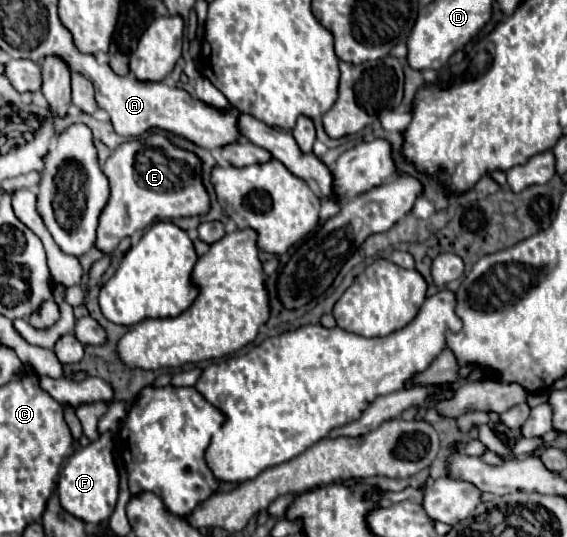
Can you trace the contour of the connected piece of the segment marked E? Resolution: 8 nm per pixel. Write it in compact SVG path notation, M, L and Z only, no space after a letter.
M148 134L132 142L120 144L102 166L110 182L110 198L100 214L96 248L108 256L114 254L120 240L132 236L136 230L144 230L156 220L182 218L206 214L210 208L210 198L200 180L200 160L176 148L162 134Z

